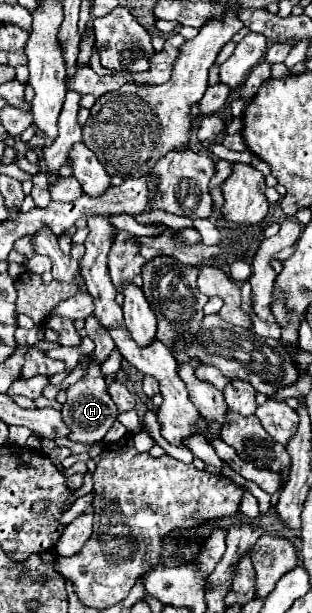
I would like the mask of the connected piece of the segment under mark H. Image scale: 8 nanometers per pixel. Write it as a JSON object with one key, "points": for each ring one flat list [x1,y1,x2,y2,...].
{"points":[[94,365,88,369,88,373,74,385,70,385,66,389,66,403,62,407,62,417,66,421,66,425,70,427,72,435,68,439,72,441,80,441,80,443,92,443,92,441,102,441,102,437,106,435,106,431,110,429,110,425,116,421,118,409,114,405,114,401,110,399,108,391,106,391,106,381,100,373,100,367]]}

